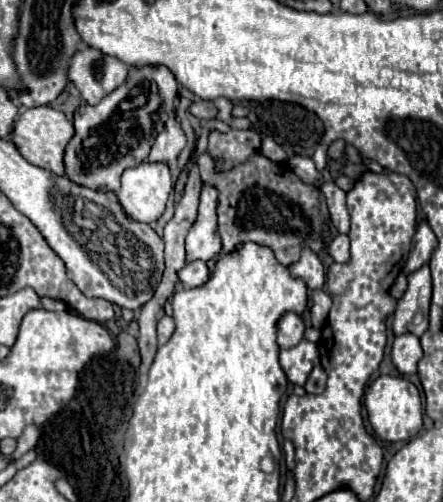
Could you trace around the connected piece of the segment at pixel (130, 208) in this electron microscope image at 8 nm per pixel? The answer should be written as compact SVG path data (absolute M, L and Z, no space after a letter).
M143 161L137 167L123 171L117 195L131 219L155 223L163 215L171 191L173 183L169 167L165 163Z

